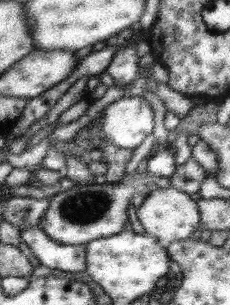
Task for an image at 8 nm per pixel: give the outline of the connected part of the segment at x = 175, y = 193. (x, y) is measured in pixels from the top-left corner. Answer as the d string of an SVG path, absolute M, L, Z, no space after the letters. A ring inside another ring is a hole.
M176 189L158 190L146 197L137 209L137 217L147 234L161 241L162 247L167 248L171 243L190 238L191 234L201 226L201 213L198 204L190 195Z

